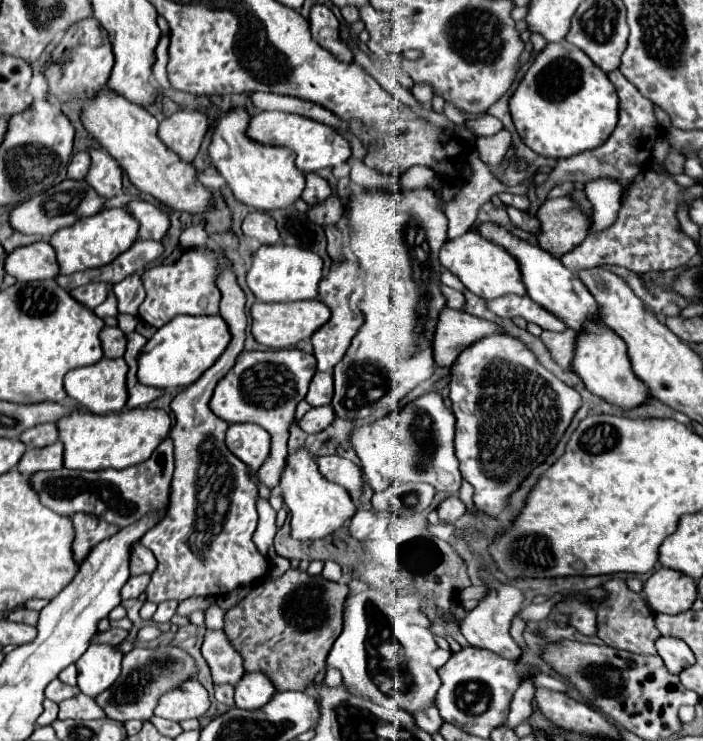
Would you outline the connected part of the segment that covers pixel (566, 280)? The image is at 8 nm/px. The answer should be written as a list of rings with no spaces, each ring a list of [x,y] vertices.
[[[480,223],[472,227],[474,233],[482,235],[486,241],[496,243],[498,247],[502,247],[504,251],[508,251],[520,265],[520,273],[522,273],[522,281],[526,287],[526,293],[544,309],[548,309],[550,313],[554,313],[556,317],[560,317],[566,327],[572,327],[576,333],[582,329],[582,323],[586,317],[596,315],[598,311],[598,303],[594,301],[594,297],[588,293],[586,285],[578,279],[578,275],[574,275],[570,269],[566,269],[562,265],[562,261],[558,257],[554,257],[552,253],[546,253],[544,249],[540,249],[540,245],[532,245],[516,235],[512,235],[506,227],[502,227],[500,223]]]

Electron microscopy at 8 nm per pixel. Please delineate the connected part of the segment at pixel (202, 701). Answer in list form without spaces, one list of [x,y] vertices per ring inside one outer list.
[[[188,681],[186,685],[162,695],[154,715],[172,721],[184,721],[184,719],[198,719],[208,709],[210,709],[208,691],[198,681]]]

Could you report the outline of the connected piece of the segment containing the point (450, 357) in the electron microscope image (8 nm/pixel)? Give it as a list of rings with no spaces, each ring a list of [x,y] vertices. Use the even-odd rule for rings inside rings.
[[[450,307],[442,309],[432,345],[436,365],[450,367],[466,347],[494,333],[502,333],[502,327],[492,321]]]

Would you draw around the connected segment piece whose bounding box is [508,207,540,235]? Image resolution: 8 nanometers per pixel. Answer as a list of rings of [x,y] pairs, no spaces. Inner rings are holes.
[[[508,207],[508,215],[510,215],[510,221],[516,225],[516,227],[520,227],[520,229],[524,229],[524,231],[528,231],[528,233],[538,233],[538,219],[534,219],[534,215],[528,215],[528,213],[524,213],[524,211],[518,211],[516,207]]]

